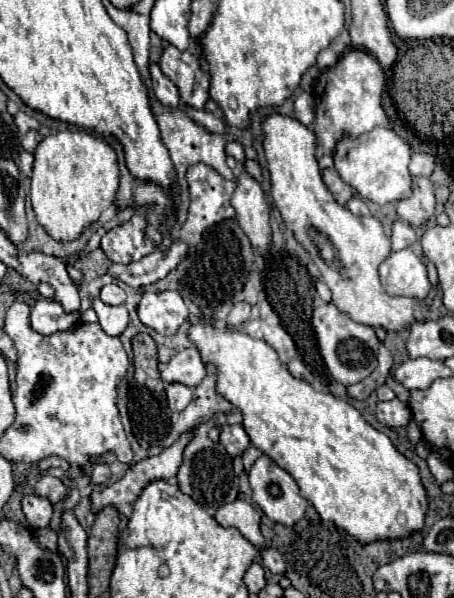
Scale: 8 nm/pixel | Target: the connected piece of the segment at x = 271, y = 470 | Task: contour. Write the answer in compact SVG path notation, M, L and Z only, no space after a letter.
M263 454L261 458L255 460L255 464L249 470L249 484L251 484L251 498L261 506L261 510L265 512L265 516L271 522L277 522L283 526L293 526L301 518L305 518L307 500L299 494L297 482L283 468L279 468L269 456Z

